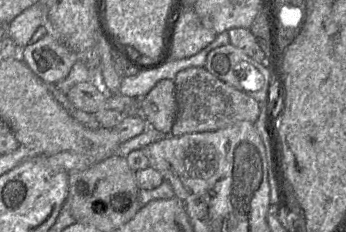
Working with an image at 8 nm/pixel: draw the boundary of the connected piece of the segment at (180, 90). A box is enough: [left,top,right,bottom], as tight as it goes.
[170,67,260,136]

